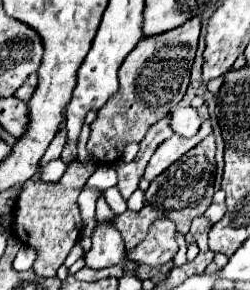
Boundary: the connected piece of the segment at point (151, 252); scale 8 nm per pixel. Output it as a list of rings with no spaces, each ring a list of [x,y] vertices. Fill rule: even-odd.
[[[159,219],[149,235],[127,253],[127,257],[131,261],[149,265],[153,269],[163,267],[165,263],[169,263],[175,253],[177,253],[177,241],[175,241],[175,223],[171,223],[171,219]]]

